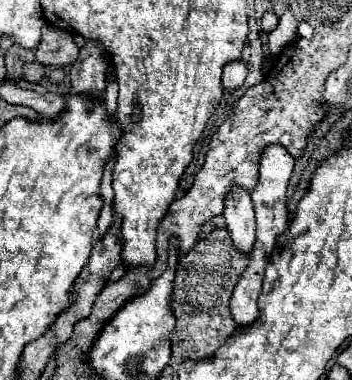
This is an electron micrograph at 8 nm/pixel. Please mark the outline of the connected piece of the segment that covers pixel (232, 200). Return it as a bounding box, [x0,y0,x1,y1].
[224,186,256,252]

